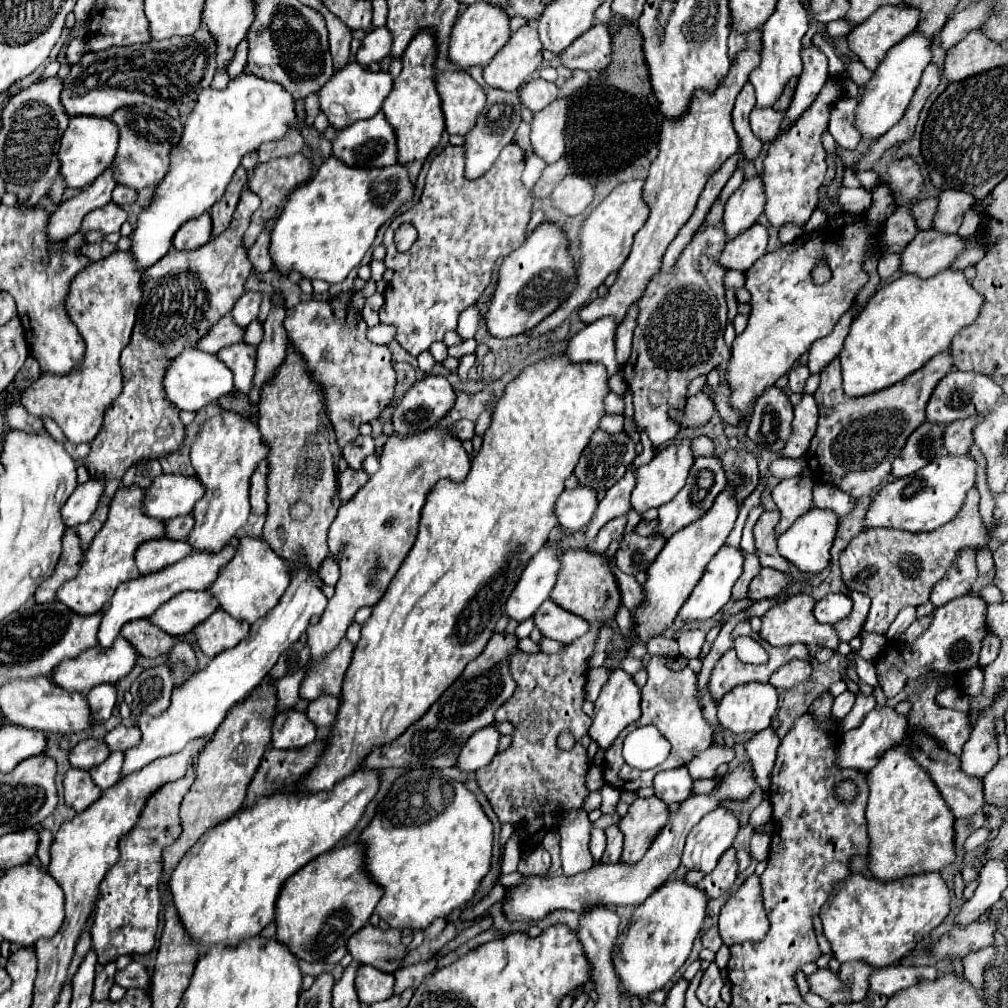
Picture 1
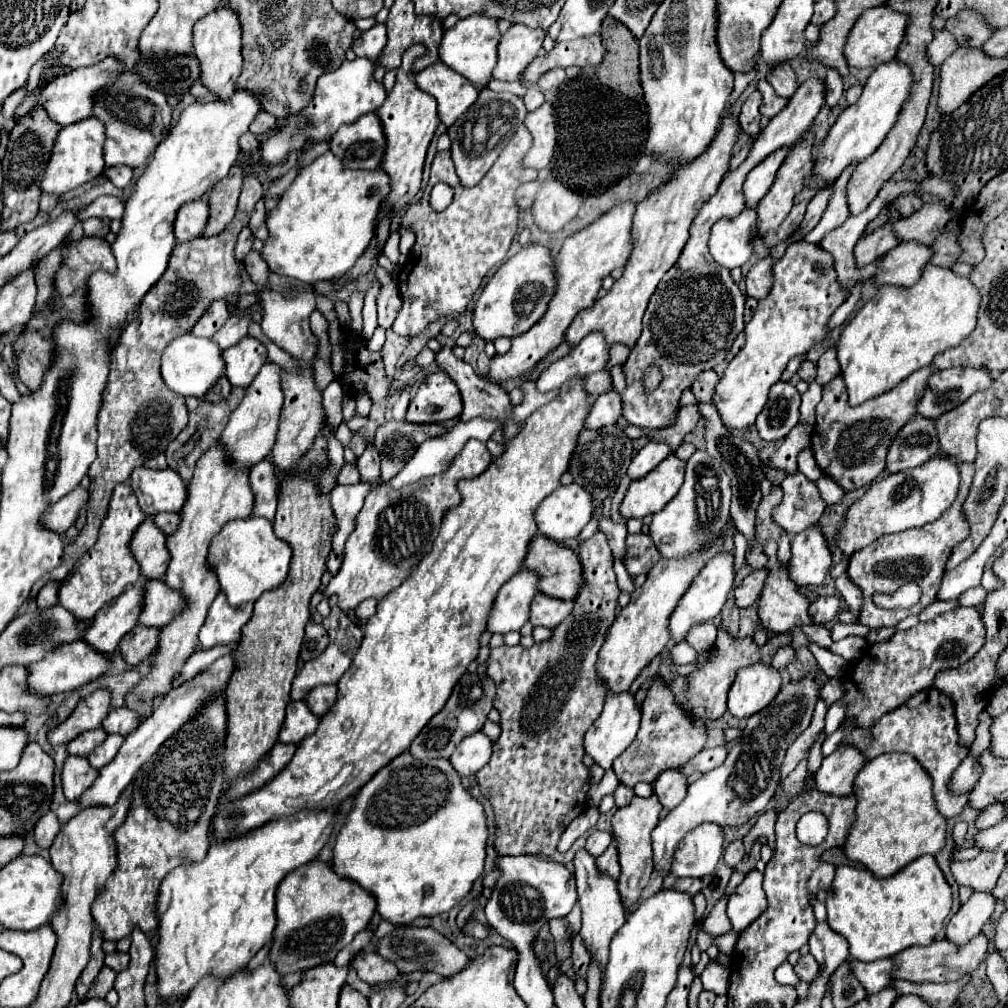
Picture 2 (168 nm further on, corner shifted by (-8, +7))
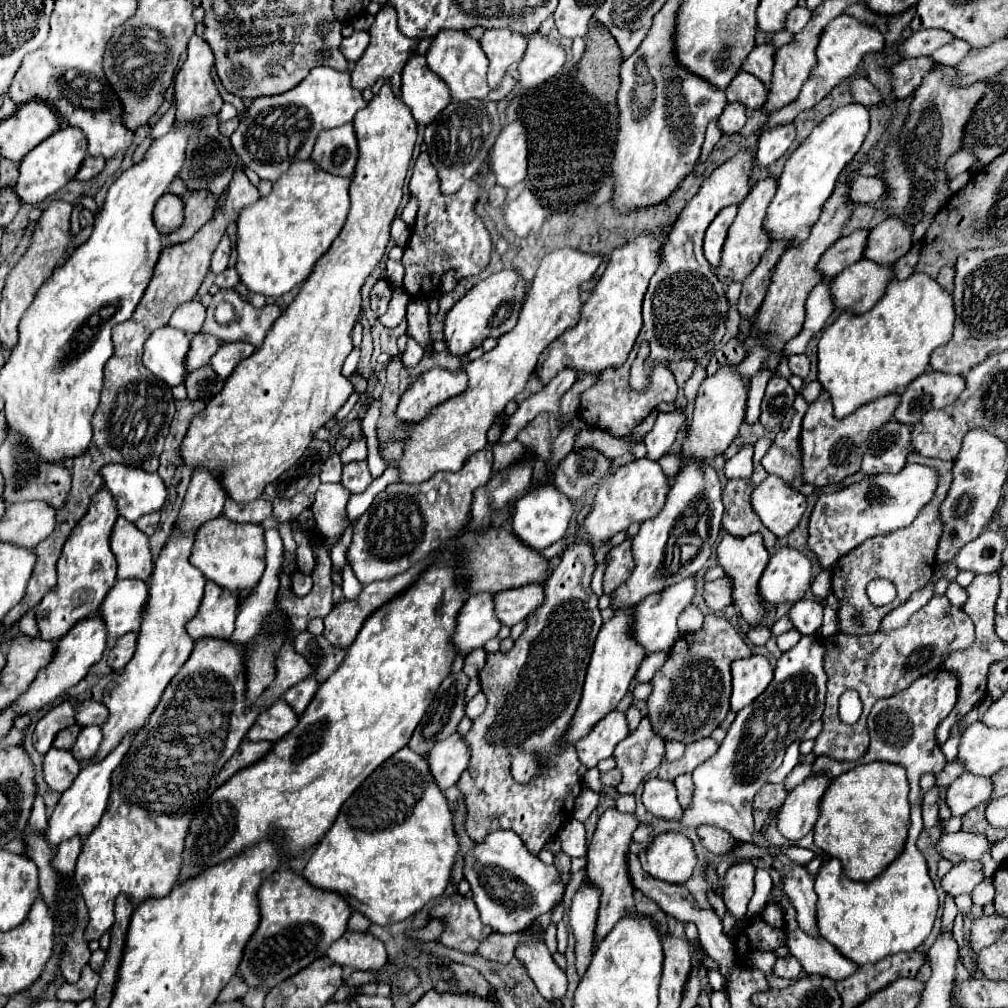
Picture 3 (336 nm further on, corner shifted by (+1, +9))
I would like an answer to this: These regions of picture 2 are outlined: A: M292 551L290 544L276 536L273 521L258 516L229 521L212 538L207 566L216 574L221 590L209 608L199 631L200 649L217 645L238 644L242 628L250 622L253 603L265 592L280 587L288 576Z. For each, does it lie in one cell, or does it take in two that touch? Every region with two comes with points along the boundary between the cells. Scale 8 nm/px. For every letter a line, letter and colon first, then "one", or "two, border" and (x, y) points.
A: two, border (221, 590), (227, 602), (232, 606), (242, 602), (252, 603)

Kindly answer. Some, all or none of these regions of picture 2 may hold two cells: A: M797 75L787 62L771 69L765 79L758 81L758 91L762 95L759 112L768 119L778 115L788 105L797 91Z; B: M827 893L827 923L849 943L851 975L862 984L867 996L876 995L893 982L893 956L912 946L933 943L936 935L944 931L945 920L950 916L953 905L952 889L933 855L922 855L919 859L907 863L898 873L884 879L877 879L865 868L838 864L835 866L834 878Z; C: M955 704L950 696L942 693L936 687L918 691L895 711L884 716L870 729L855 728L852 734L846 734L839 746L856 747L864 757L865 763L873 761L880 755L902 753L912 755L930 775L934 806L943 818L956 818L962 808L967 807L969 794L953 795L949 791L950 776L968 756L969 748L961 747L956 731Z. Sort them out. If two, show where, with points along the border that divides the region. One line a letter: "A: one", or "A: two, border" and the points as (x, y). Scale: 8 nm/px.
A: two, border (766, 78), (765, 80), (780, 96), (785, 96), (789, 99)
B: two, border (892, 958), (878, 958), (871, 961), (859, 960), (857, 958), (851, 959)
C: one

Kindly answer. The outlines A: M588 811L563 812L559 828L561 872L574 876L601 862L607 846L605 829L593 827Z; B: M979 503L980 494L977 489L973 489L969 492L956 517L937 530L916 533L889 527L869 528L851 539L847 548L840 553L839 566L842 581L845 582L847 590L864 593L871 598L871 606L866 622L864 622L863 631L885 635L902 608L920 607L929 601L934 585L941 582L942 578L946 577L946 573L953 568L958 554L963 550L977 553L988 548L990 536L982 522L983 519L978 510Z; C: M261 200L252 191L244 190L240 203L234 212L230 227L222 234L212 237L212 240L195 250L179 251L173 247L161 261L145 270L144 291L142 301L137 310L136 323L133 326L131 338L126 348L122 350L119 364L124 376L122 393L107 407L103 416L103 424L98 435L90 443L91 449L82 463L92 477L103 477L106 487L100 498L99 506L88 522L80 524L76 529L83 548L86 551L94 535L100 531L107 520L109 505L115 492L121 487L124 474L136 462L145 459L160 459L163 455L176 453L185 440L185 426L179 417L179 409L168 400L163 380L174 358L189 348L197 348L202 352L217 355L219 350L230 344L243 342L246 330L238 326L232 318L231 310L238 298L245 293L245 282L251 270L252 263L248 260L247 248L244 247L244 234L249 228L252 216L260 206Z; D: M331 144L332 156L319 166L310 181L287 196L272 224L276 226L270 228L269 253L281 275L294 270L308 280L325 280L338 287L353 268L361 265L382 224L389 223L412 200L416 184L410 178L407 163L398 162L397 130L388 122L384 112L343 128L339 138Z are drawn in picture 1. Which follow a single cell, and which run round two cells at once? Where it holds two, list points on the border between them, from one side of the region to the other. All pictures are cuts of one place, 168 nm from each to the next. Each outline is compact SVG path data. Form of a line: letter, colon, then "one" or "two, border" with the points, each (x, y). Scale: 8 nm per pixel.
A: two, border (593, 827), (590, 832), (588, 848), (591, 858), (595, 862)
B: one
C: two, border (230, 315), (227, 314), (222, 317), (197, 343), (197, 346)
D: two, border (332, 155), (348, 165), (362, 167), (390, 165), (397, 162)

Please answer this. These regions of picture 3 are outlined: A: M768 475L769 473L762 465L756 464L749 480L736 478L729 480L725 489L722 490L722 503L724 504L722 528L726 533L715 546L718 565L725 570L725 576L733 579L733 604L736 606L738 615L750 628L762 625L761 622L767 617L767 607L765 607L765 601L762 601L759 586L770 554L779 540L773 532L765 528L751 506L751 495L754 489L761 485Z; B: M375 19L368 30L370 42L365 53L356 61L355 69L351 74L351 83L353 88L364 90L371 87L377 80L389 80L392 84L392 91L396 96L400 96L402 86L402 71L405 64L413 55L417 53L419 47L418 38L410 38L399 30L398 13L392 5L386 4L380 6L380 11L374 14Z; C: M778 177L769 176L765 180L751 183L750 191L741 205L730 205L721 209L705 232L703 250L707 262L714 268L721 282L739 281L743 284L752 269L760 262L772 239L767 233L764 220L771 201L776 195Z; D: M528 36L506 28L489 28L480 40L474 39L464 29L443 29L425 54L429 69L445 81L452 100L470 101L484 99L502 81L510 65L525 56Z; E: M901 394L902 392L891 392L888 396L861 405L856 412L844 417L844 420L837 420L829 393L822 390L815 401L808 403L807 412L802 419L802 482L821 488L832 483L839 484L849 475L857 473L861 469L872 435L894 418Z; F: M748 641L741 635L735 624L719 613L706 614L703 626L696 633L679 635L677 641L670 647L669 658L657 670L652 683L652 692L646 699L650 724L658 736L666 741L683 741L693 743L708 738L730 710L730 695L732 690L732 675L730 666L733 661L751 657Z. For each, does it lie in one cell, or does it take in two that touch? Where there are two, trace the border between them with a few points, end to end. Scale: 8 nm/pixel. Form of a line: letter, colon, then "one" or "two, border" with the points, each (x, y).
A: two, border (725, 533), (741, 537), (758, 532), (762, 536), (764, 547), (770, 553)
B: one
C: two, border (738, 206), (722, 245), (720, 263), (714, 268)
D: two, border (480, 40), (480, 46), (489, 61), (485, 75), (486, 82), (491, 90)
E: one
F: one

